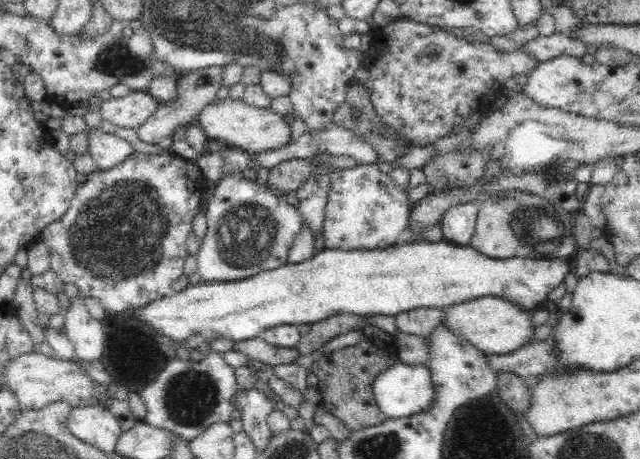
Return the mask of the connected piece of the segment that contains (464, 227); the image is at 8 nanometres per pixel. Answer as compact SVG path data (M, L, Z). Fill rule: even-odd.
M476 202L451 206L441 221L443 239L455 245L467 246L474 233L479 206Z

